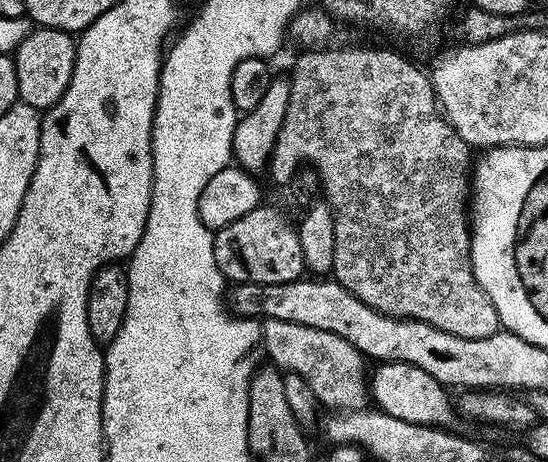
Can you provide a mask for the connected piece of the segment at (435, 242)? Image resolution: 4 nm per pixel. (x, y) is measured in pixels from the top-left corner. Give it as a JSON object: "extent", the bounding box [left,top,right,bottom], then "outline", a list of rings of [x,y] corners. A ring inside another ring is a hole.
{"extent":[269,45,501,337],"outline":[[[327,45],[322,49],[307,49],[295,63],[295,75],[290,76],[291,92],[289,93],[289,109],[285,113],[285,121],[281,125],[281,133],[273,145],[273,153],[269,164],[269,172],[281,185],[287,185],[296,170],[309,165],[318,173],[321,191],[325,202],[331,208],[333,225],[336,231],[336,249],[333,253],[332,272],[336,283],[340,283],[357,301],[365,301],[373,309],[395,319],[416,319],[422,323],[433,325],[445,333],[453,333],[457,337],[489,337],[501,329],[499,314],[493,301],[481,289],[475,280],[471,268],[471,236],[469,226],[469,180],[473,175],[473,148],[453,130],[449,121],[444,119],[439,103],[435,99],[435,90],[431,84],[431,76],[415,63],[410,63],[403,55],[395,51],[374,51],[371,47],[335,47]]]}

